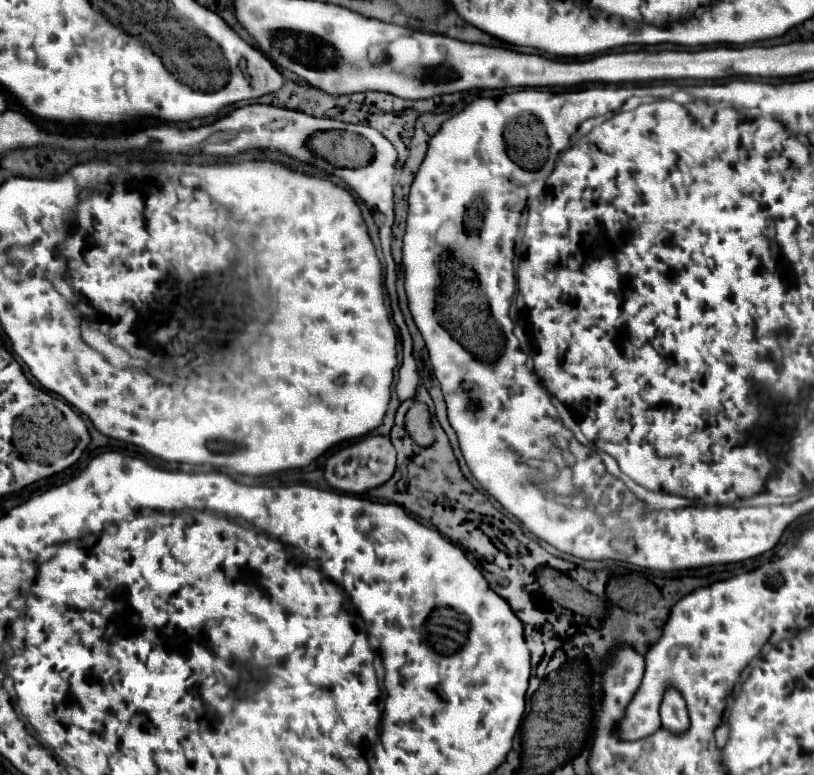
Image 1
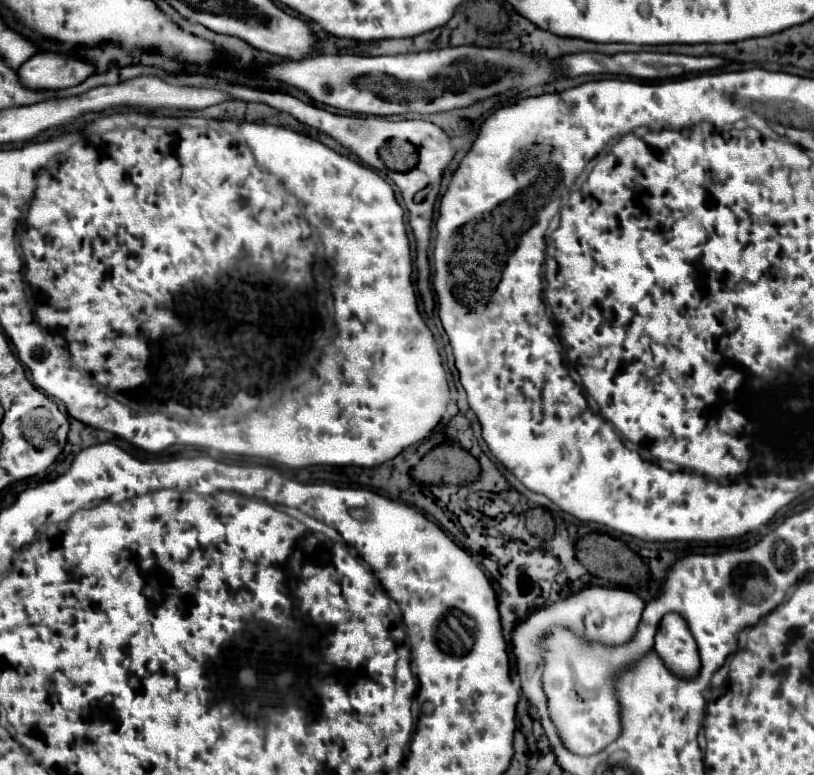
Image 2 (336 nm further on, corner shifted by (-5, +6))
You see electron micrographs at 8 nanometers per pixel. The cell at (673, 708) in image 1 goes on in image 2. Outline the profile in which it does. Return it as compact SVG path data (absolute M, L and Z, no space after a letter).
M667 613L655 635L655 649L661 653L665 665L679 677L695 677L699 665L699 651L687 621L677 613Z

